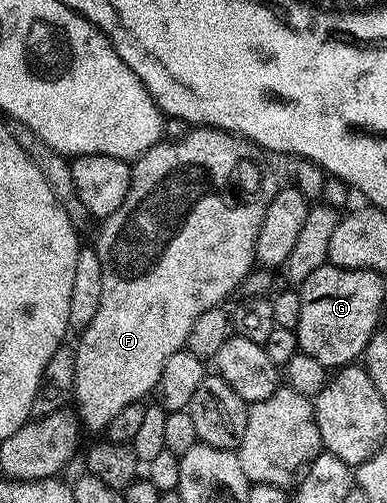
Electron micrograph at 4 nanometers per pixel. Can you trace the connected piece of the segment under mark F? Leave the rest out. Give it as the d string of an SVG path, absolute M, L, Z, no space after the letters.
M199 126L188 132L191 133L176 144L154 144L150 150L136 159L139 161L131 164L129 194L125 202L121 202L121 206L117 206L117 210L113 210L113 214L102 221L103 229L99 232L99 241L94 241L93 247L97 258L101 258L101 306L97 306L93 322L89 322L89 326L82 329L80 336L83 337L75 348L73 408L77 413L78 423L86 431L88 428L91 432L106 433L109 422L113 422L113 418L117 418L117 414L121 414L125 406L140 403L144 399L142 396L150 397L161 378L161 370L165 370L165 362L169 362L173 354L186 349L189 330L193 330L193 322L197 322L197 318L201 318L205 310L220 307L224 303L222 300L246 278L247 271L255 264L257 230L261 230L265 210L277 191L275 176L271 173L270 166L263 161L264 153L250 140L244 140L242 136L233 136L229 132L221 132L217 128Z

